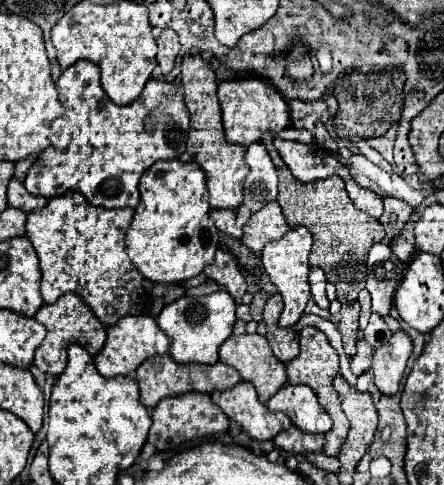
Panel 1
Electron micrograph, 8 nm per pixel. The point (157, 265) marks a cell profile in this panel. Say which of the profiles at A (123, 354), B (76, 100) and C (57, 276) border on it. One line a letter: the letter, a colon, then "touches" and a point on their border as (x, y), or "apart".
A: apart
B: touches (157, 161)
C: touches (126, 250)

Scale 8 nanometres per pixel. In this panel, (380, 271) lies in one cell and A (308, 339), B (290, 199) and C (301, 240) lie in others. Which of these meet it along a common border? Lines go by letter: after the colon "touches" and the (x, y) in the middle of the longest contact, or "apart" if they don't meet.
A: apart
B: touches (365, 263)
C: apart

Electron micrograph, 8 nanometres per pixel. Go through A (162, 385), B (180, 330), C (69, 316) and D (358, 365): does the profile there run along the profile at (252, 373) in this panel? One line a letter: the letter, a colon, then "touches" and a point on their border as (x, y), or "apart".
A: touches (232, 367)
B: touches (220, 345)
C: apart
D: apart

